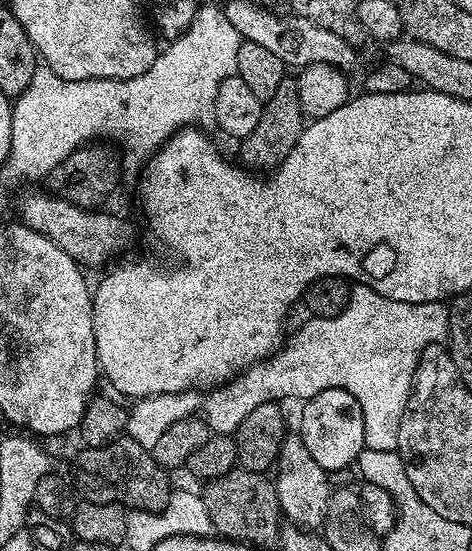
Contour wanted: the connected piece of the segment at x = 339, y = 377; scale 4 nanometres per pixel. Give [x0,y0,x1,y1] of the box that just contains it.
[203,286,449,451]

